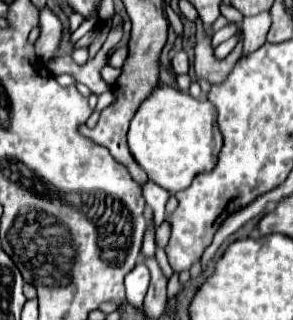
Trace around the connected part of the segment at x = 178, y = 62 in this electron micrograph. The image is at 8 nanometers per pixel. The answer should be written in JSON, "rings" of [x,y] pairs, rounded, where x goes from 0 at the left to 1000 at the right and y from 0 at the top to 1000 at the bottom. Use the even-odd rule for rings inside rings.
{"rings":[[[618,156],[584,188],[594,222],[604,231],[635,231],[645,222],[645,181],[631,159]]]}

